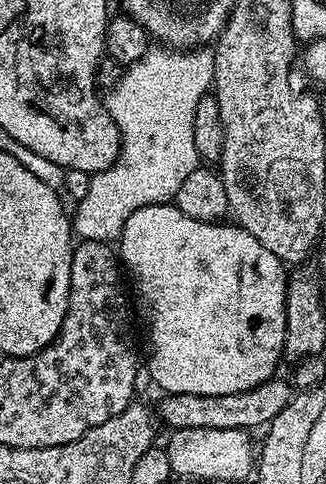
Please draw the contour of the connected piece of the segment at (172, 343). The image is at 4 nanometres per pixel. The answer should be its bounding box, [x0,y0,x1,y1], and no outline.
[118,203,289,396]

